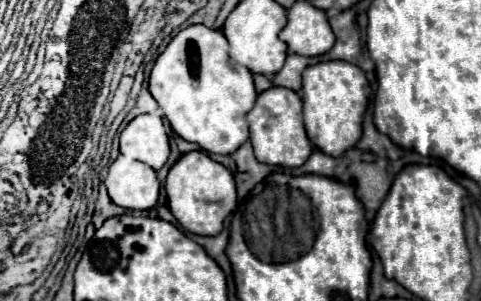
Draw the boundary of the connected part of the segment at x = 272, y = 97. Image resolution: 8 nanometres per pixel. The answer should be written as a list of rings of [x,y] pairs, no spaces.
[[[266,89],[266,93],[258,95],[256,105],[246,115],[246,119],[250,123],[250,141],[254,155],[260,163],[294,169],[310,157],[312,143],[302,123],[302,99],[292,89]]]

